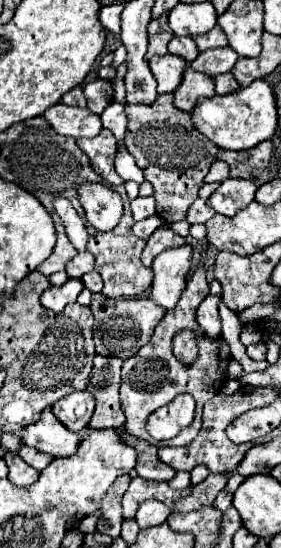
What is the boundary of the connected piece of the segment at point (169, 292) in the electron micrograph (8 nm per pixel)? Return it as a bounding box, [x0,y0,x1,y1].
[150,244,192,310]

